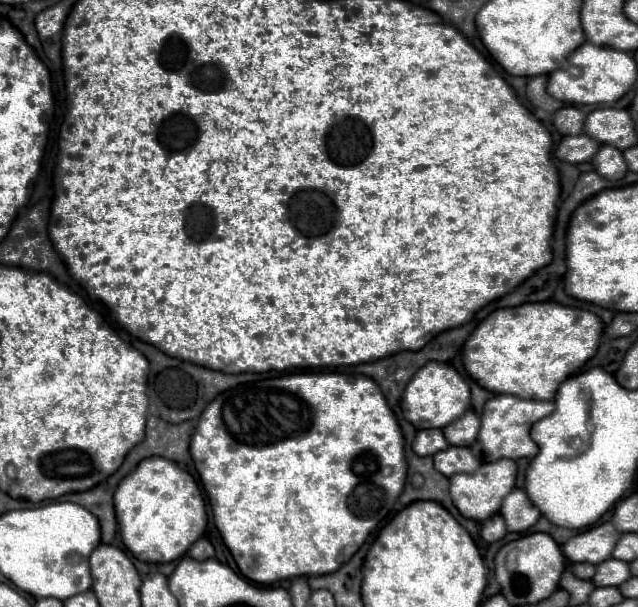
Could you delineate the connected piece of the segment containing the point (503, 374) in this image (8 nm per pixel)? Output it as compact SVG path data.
M555 301L525 303L519 307L497 309L485 321L481 321L479 327L465 341L463 365L468 376L491 393L509 393L521 399L553 401L559 385L567 377L577 373L595 355L604 330L605 324L595 313L565 307Z

